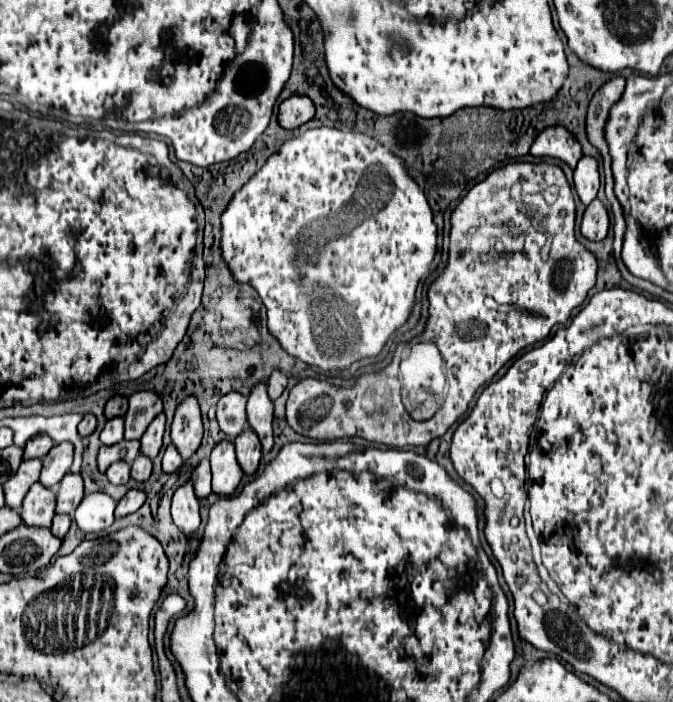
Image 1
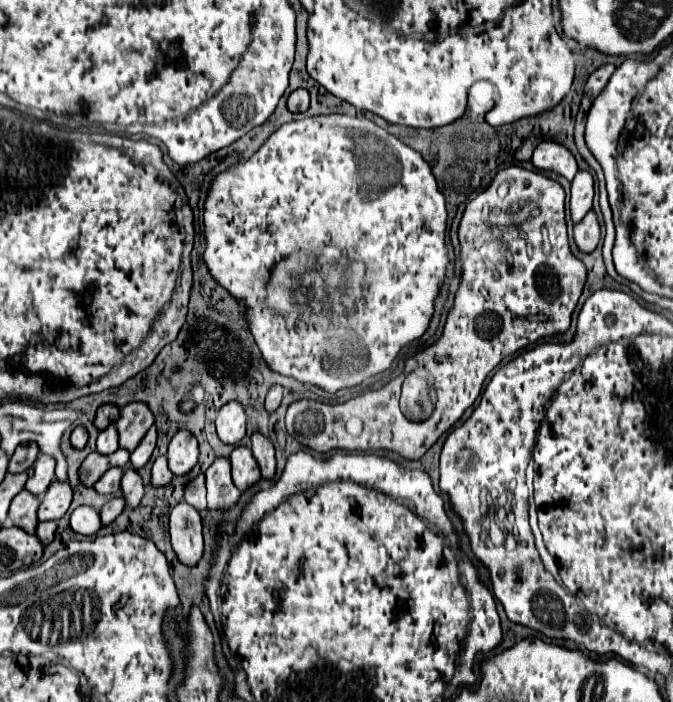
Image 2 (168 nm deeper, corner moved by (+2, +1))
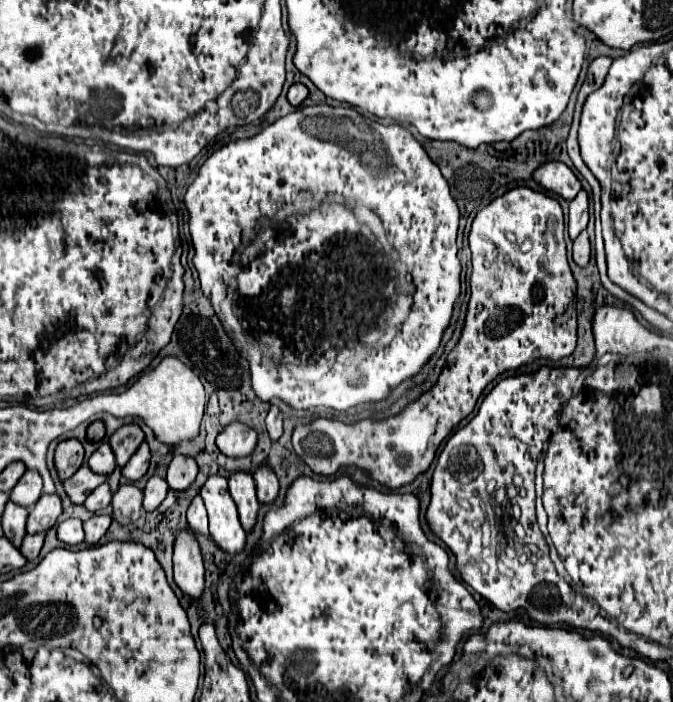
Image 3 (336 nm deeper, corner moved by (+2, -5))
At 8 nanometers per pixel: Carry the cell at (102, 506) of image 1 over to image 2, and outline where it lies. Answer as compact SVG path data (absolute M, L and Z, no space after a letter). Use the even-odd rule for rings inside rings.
M78 506L70 516L70 528L78 534L84 534L84 536L96 534L102 528L98 510L92 506Z

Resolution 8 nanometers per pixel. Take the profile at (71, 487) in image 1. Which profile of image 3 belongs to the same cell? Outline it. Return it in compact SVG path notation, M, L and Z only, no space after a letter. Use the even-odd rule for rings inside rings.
M44 494L30 510L26 526L28 534L50 530L58 522L60 514L62 514L62 498L58 494Z

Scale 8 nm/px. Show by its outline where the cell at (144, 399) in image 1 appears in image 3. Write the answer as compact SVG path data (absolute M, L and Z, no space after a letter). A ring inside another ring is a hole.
M130 422L130 424L124 424L122 428L118 428L112 436L110 436L110 446L114 450L114 456L116 456L116 462L118 466L124 466L130 456L136 452L136 448L144 442L144 432L138 424Z

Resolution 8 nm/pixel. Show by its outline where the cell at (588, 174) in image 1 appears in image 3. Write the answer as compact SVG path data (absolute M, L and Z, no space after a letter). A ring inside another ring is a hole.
M580 190L580 194L570 200L570 214L568 214L568 234L574 240L586 226L588 226L588 194Z

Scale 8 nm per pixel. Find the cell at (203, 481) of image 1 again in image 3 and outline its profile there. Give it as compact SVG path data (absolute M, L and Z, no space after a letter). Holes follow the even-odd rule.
M196 496L188 508L188 524L194 532L198 534L208 534L208 516L206 516L206 506L200 496Z

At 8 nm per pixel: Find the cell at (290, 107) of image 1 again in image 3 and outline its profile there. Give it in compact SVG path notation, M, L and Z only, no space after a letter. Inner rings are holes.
M294 84L294 86L290 86L290 90L288 90L288 102L290 102L294 108L298 108L306 98L308 98L308 88L306 88L304 84Z

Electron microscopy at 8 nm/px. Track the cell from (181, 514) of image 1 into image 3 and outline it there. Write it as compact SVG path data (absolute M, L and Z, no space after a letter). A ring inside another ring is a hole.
M180 530L174 542L174 582L190 596L200 596L204 588L204 564L196 532Z

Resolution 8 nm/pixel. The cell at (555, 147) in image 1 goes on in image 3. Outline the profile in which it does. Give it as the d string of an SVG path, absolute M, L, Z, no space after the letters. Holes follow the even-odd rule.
M546 162L534 170L534 180L550 192L560 194L566 200L572 200L580 192L580 180L564 162Z

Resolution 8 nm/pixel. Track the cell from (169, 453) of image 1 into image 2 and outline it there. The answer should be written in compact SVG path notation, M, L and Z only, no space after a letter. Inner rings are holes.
M160 456L156 458L154 466L152 466L152 486L164 486L168 484L168 480L172 480L172 472L168 468L168 460L166 456Z

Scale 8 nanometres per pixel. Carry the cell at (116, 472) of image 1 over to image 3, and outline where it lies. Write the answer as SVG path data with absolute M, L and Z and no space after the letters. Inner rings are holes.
M104 482L104 484L100 484L100 486L86 498L84 506L86 506L88 510L92 510L92 512L98 512L98 510L106 508L106 506L110 504L110 500L112 500L112 492L110 492L110 486Z

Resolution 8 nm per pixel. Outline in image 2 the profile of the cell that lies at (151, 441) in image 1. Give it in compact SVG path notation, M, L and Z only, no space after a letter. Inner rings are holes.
M150 428L150 430L146 432L142 444L130 454L130 464L132 464L136 470L140 470L140 468L150 460L154 446L156 446L156 428Z

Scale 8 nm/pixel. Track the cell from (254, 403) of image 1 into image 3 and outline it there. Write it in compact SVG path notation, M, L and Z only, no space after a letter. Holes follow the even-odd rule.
M260 464L254 470L254 480L256 480L256 492L258 492L258 500L264 504L270 504L276 500L278 496L278 478L274 474L274 470L268 464Z

